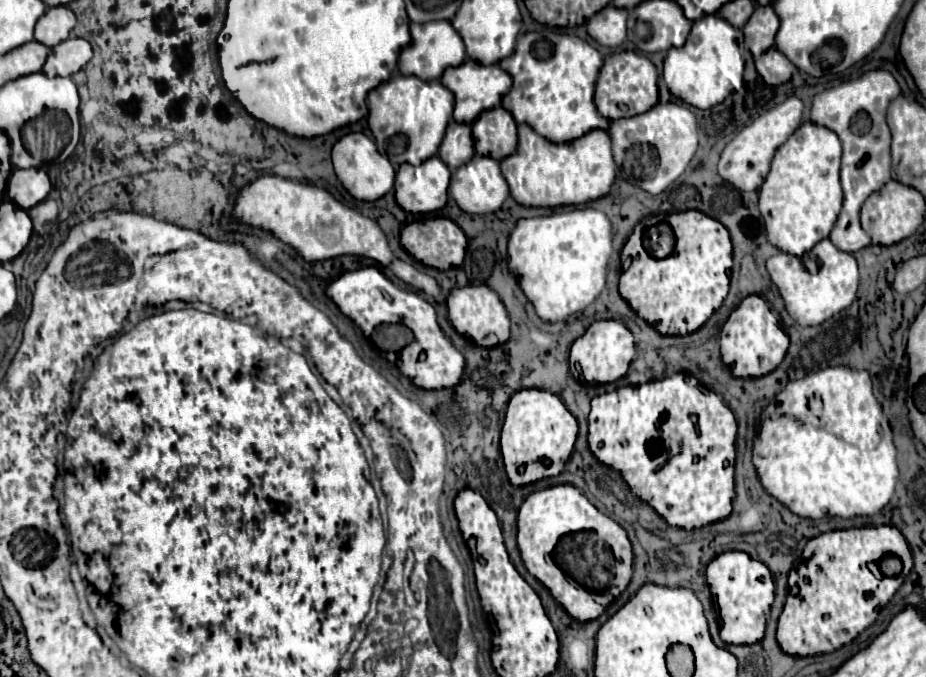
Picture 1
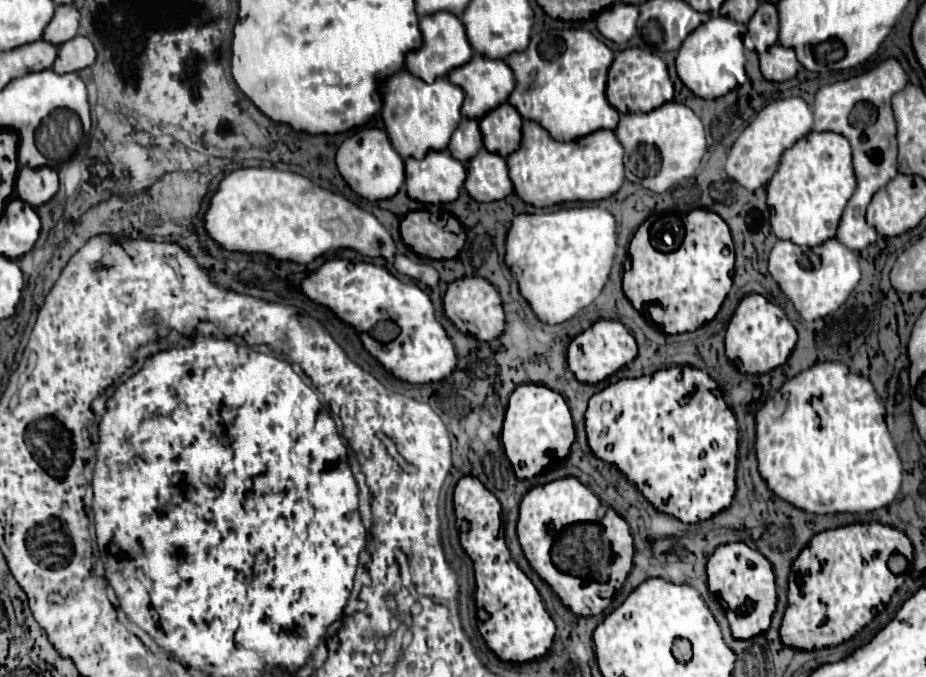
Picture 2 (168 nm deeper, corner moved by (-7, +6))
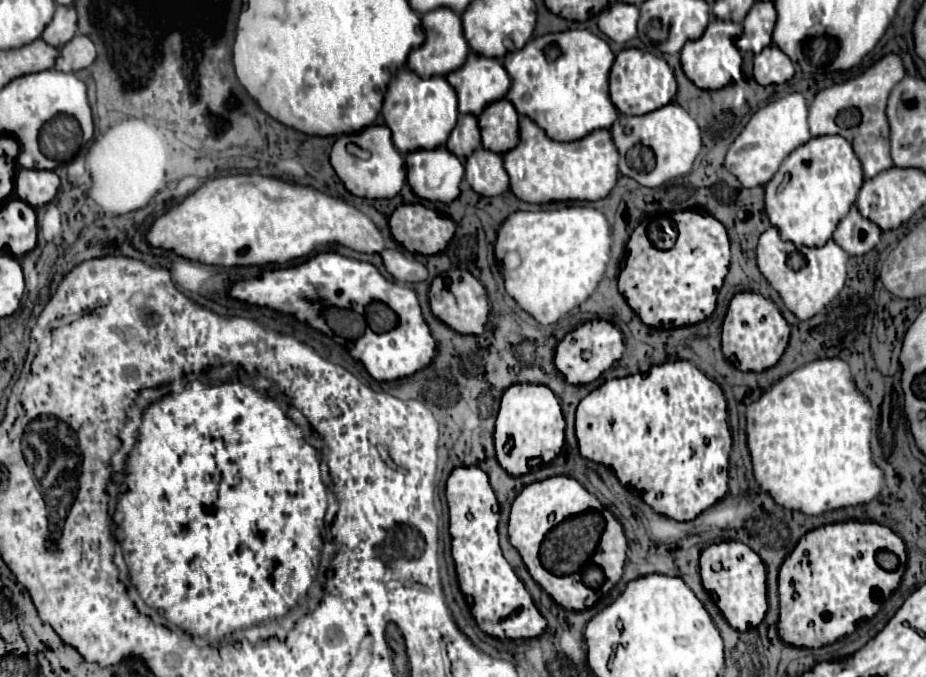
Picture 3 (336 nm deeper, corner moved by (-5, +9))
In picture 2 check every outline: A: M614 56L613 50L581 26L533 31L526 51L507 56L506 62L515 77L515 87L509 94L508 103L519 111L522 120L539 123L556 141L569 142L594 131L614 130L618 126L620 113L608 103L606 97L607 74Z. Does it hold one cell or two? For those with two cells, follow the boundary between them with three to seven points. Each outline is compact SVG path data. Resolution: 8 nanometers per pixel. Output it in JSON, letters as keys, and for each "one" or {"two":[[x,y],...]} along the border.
{"A":"one"}

